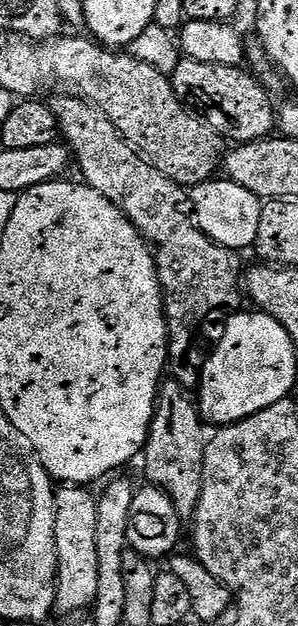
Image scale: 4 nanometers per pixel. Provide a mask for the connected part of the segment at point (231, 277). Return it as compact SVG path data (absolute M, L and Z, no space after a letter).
M56 94L50 100L50 107L59 124L59 135L63 143L70 149L74 157L74 164L80 167L83 183L89 188L98 190L140 231L141 236L152 249L152 257L156 260L156 273L160 289L164 295L164 317L168 323L168 366L167 371L171 379L189 390L200 387L200 376L203 366L211 355L213 348L223 336L227 322L233 315L241 311L242 300L242 268L235 251L216 244L200 229L199 223L193 219L194 205L190 199L190 192L185 185L176 184L166 174L162 174L152 163L127 140L121 136L119 130L102 114L102 110L95 108L90 101L71 94Z

